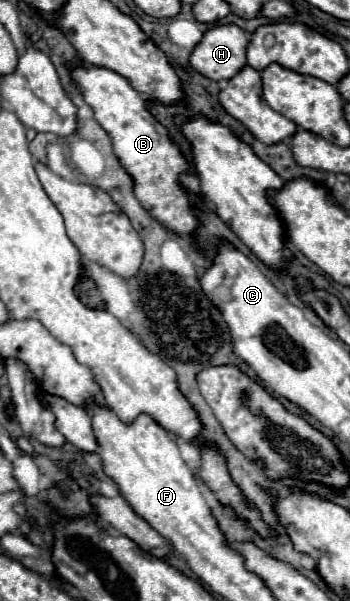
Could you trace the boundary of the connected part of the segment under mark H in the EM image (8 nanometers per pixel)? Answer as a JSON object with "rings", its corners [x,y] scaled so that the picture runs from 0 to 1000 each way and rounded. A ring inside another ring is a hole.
{"rings":[[[620,42],[546,88],[546,108],[609,135],[649,135],[700,108],[711,62],[677,42]]]}

